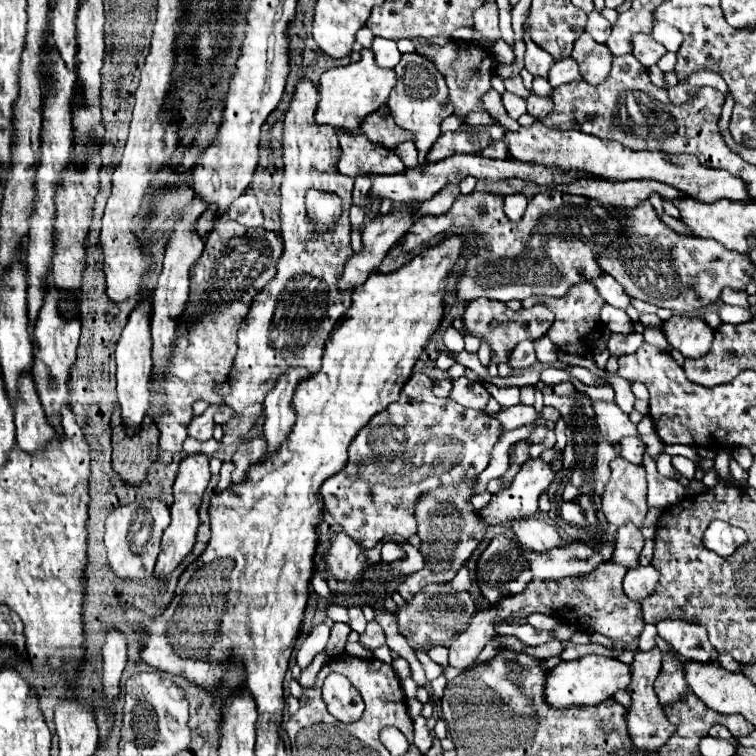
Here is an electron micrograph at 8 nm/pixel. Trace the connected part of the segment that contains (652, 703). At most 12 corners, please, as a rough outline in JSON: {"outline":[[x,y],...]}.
{"outline":[[660,649],[630,665],[628,733],[634,749],[658,751],[674,733],[652,687]]}

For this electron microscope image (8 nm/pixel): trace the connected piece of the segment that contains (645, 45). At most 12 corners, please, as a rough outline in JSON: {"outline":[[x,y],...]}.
{"outline":[[646,33],[632,39],[632,55],[648,69],[666,47]]}

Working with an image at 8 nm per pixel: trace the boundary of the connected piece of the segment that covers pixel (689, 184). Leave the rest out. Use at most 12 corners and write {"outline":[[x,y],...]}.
{"outline":[[542,121],[506,131],[512,157],[604,179],[656,179],[742,199],[742,179],[692,155],[630,151]]}

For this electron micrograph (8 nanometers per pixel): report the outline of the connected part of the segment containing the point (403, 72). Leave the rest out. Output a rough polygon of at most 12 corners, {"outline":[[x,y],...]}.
{"outline":[[418,53],[394,67],[396,125],[430,149],[454,111],[436,67]]}

